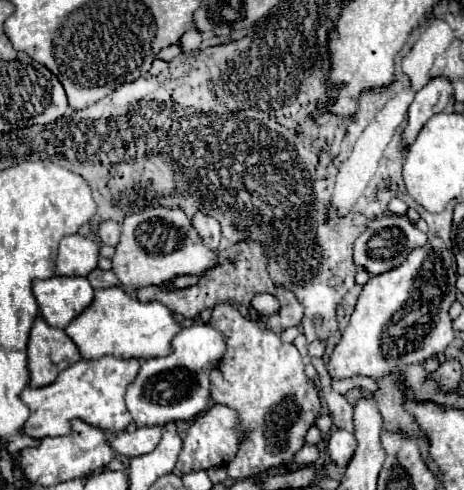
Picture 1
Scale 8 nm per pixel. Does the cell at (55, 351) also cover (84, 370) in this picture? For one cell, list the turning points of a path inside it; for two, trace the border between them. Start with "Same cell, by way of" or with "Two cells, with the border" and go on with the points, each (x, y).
Two cells, with the border (30, 386), (38, 388), (54, 383), (64, 369), (74, 365), (74, 363), (78, 363), (83, 358)

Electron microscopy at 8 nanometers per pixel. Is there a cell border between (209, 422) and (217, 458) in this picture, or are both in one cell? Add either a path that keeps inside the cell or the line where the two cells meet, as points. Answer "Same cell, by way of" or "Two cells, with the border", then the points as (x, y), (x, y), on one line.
Same cell, by way of (213, 440)

